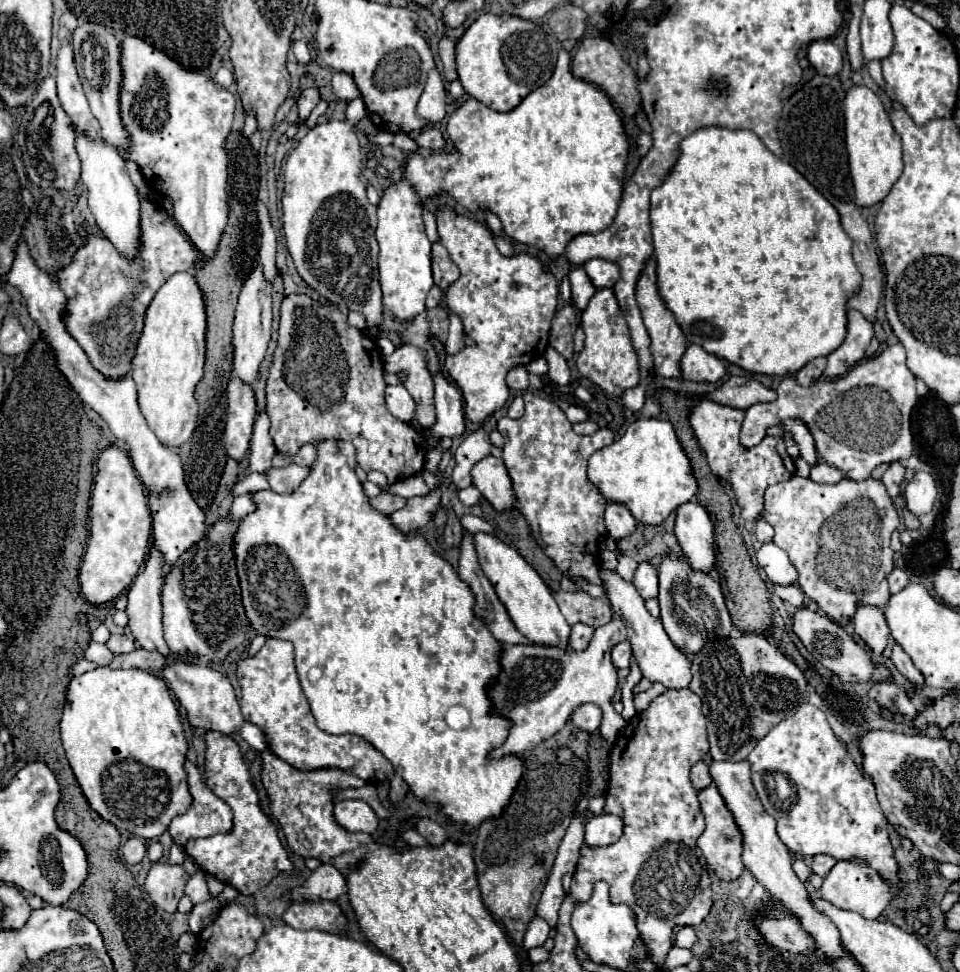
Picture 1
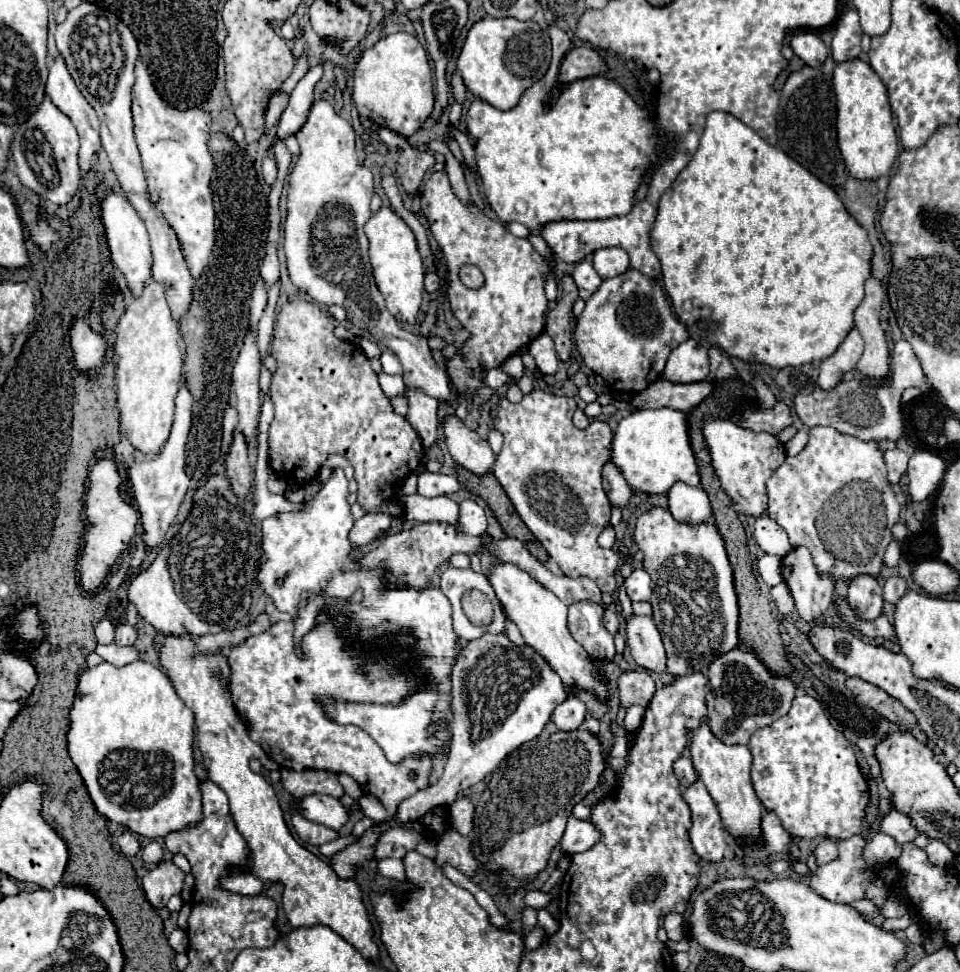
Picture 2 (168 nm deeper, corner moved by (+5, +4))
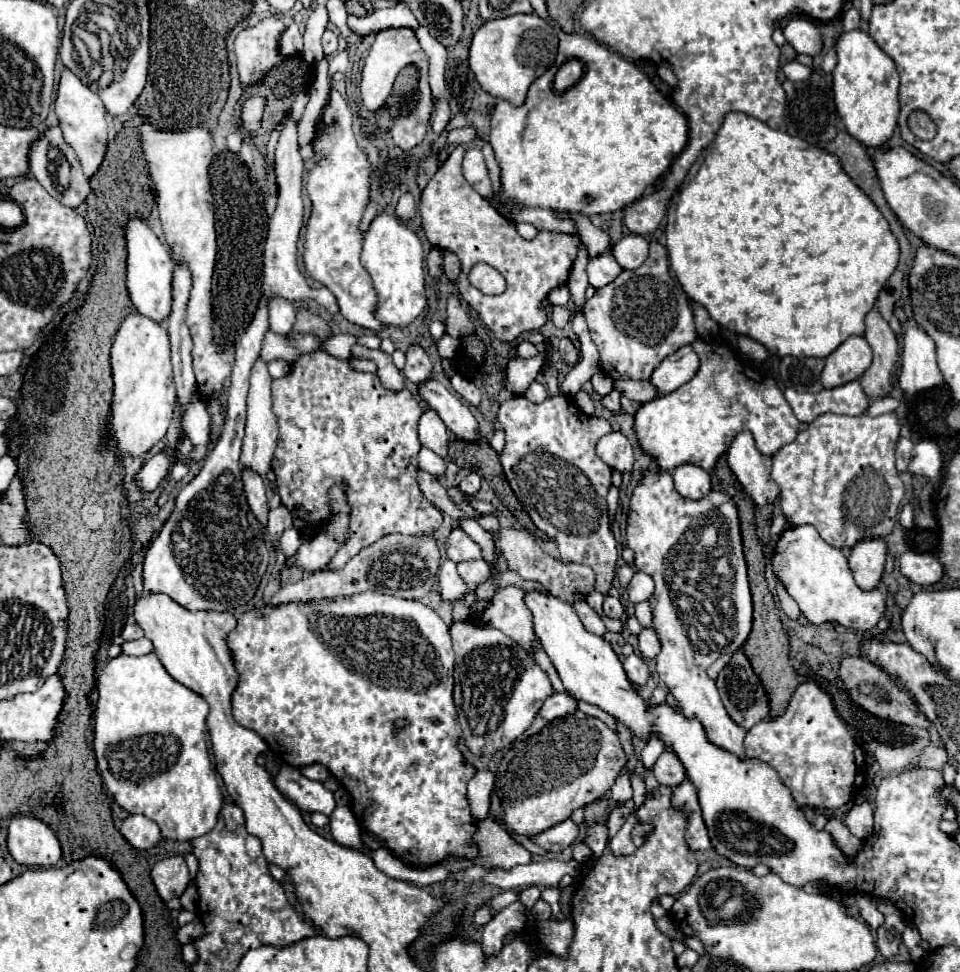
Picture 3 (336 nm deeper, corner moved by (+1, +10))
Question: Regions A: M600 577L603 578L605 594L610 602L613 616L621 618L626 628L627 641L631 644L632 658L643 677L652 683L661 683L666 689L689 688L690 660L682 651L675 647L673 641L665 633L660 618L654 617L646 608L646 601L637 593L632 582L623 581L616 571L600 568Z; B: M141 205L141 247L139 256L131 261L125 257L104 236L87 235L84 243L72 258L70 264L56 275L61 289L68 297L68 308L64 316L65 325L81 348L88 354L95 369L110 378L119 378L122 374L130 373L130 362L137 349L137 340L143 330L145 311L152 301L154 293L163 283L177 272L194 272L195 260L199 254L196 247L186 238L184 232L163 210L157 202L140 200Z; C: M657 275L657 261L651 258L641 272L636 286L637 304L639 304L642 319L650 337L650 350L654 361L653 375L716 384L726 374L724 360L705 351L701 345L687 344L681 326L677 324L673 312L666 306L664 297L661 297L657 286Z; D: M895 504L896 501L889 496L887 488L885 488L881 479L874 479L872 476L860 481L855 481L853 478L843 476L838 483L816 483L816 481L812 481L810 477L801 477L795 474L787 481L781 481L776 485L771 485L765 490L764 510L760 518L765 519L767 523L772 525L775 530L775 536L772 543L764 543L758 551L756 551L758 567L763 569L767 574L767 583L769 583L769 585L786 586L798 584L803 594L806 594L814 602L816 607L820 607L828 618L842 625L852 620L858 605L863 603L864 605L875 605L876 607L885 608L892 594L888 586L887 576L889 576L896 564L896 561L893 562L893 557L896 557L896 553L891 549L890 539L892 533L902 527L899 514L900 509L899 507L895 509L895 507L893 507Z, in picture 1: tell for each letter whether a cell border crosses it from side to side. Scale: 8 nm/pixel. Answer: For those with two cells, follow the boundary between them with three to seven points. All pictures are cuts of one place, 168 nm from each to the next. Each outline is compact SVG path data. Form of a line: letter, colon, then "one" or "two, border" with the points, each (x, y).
A: one
B: one
C: two, border (688, 344), (680, 357), (679, 368), (681, 377)
D: two, border (772, 542), (786, 554), (796, 569), (798, 583)

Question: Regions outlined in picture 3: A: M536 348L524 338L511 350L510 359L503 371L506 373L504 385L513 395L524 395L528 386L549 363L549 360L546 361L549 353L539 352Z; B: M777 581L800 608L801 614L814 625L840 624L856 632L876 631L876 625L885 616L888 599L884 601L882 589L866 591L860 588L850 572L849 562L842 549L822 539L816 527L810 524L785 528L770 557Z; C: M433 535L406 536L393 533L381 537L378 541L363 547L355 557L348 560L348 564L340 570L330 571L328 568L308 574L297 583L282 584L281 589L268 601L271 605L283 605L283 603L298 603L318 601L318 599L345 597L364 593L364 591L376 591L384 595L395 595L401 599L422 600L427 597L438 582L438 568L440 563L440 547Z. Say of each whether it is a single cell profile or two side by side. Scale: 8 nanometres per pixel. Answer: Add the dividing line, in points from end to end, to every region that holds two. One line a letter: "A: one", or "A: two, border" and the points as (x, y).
A: two, border (514, 349), (515, 353), (522, 358), (533, 356), (539, 352)
B: one
C: one

